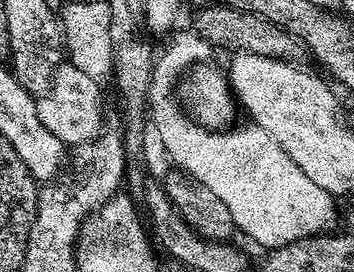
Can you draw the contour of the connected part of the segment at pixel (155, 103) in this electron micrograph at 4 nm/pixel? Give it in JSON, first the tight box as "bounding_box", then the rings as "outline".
{"bounding_box":[149,28,336,251],"outline":[[[180,28],[172,32],[166,38],[167,46],[163,50],[158,50],[151,66],[151,91],[149,94],[149,117],[153,122],[153,129],[160,137],[160,143],[164,145],[164,151],[170,158],[170,164],[177,170],[184,169],[187,173],[192,173],[196,177],[198,184],[202,188],[213,191],[221,203],[229,211],[234,228],[240,229],[247,237],[252,237],[259,245],[264,245],[264,250],[270,251],[280,249],[282,245],[293,243],[302,237],[313,237],[322,235],[332,228],[335,221],[336,198],[332,197],[325,187],[317,187],[293,159],[268,137],[267,132],[258,127],[251,129],[207,129],[203,125],[198,125],[191,120],[186,112],[173,100],[173,86],[188,72],[191,66],[206,60],[206,53],[209,46],[206,41],[200,39],[199,34],[190,28]]]}

